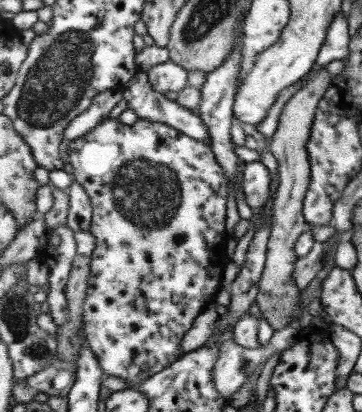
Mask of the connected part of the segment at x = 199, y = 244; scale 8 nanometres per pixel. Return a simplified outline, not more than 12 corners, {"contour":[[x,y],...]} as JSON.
{"contour":[[166,122],[68,147],[86,337],[141,383],[222,288],[227,171]]}

